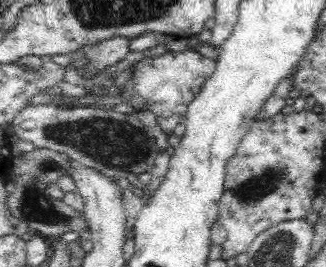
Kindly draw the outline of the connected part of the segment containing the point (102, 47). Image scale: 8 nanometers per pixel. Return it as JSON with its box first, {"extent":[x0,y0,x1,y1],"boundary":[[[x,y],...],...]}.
{"extent":[86,36,131,74],"boundary":[[[114,36],[102,40],[100,43],[89,45],[86,48],[89,61],[87,72],[98,74],[106,66],[112,66],[112,64],[122,61],[131,52],[129,41],[130,39],[126,37]]]}

